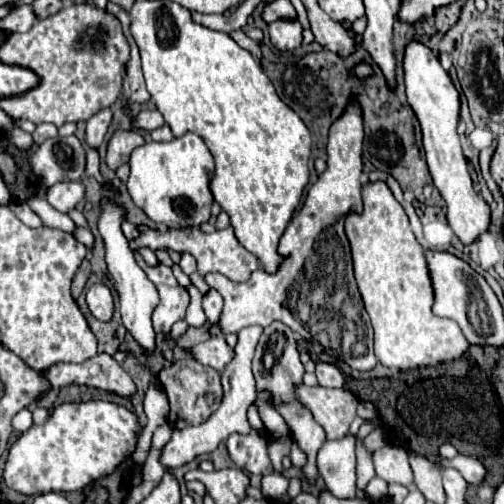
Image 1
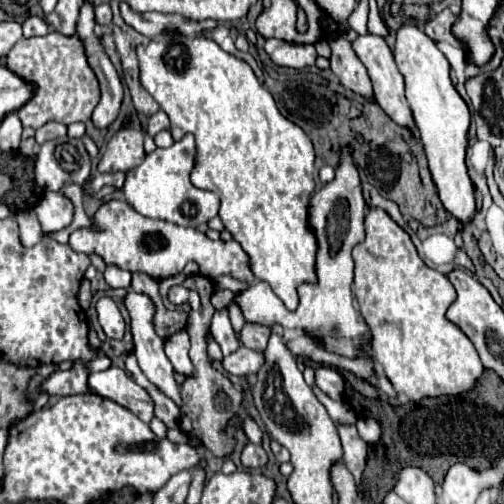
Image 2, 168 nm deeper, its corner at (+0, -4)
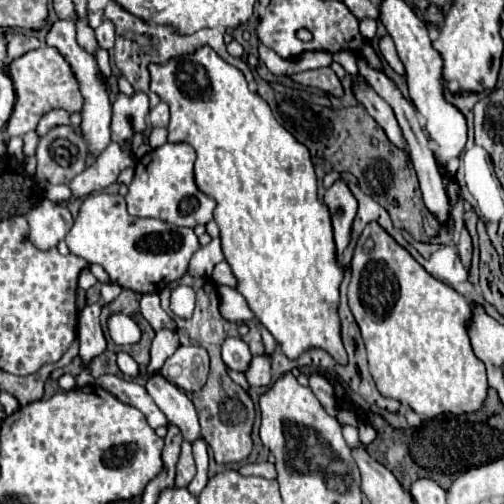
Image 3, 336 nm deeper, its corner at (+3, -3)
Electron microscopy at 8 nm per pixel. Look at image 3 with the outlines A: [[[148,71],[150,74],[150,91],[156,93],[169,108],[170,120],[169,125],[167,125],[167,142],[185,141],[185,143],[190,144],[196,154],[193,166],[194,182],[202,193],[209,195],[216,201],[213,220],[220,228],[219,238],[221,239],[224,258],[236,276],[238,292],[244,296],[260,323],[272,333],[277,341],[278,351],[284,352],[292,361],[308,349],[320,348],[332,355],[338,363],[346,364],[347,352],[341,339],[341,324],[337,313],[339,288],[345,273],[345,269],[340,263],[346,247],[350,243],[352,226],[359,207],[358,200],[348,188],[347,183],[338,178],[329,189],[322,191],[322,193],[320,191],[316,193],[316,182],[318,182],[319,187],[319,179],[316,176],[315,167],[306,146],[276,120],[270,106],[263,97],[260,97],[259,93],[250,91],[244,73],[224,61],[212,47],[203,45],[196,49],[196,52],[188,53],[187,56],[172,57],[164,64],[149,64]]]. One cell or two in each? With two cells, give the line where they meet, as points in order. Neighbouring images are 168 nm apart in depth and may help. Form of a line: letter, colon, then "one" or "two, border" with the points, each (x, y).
A: two, border (321, 193), (320, 199), (327, 207), (329, 213), (335, 257), (340, 262)

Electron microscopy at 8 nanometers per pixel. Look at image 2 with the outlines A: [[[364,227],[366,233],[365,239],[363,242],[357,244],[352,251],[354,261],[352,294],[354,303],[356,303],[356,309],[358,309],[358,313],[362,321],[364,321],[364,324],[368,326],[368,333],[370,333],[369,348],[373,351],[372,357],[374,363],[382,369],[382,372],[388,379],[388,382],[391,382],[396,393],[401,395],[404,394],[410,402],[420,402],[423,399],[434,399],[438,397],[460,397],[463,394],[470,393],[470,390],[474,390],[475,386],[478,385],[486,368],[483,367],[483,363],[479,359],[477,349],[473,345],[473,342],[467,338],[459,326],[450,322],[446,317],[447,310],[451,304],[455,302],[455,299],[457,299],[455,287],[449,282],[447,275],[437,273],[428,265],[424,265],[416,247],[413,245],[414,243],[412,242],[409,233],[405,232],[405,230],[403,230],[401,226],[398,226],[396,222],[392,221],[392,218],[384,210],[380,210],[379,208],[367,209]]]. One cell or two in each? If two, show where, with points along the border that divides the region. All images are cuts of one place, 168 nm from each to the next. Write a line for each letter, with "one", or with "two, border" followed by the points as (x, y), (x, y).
A: one

